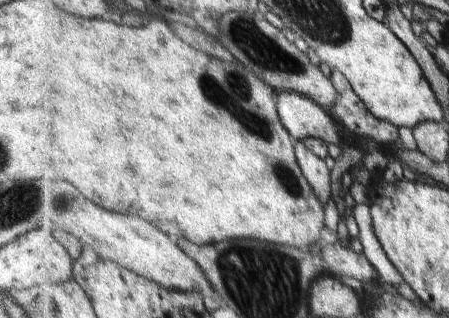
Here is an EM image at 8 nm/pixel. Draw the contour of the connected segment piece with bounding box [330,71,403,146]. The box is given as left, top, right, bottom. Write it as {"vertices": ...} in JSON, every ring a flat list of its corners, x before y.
{"vertices":[[333,71,331,80,337,95,340,95,330,110,338,124,377,144,398,144,403,129,373,116,341,71]]}

